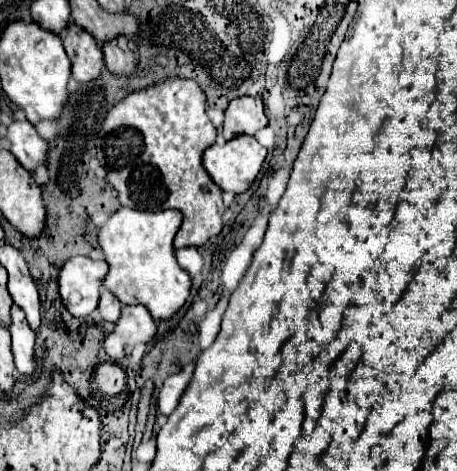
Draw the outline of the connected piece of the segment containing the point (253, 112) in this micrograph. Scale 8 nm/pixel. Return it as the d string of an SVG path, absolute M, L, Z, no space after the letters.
M237 97L225 111L223 137L229 141L235 135L255 135L267 123L261 97Z

